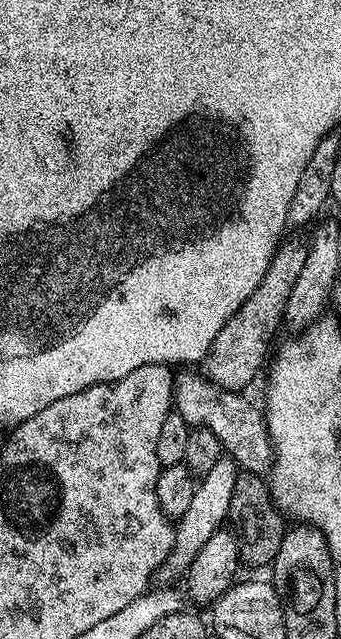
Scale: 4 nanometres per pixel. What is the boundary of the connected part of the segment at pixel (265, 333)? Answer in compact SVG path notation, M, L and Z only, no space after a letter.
M287 237L279 245L278 251L272 256L264 272L264 280L260 280L256 292L252 292L252 296L248 296L248 300L240 304L238 311L226 321L224 328L220 328L212 348L206 353L204 359L206 377L225 390L245 391L247 389L245 386L261 370L263 373L267 365L268 355L271 353L270 341L273 340L278 325L283 325L288 296L292 296L296 276L300 276L300 271L304 268L304 260L308 260L307 239L289 238Z

